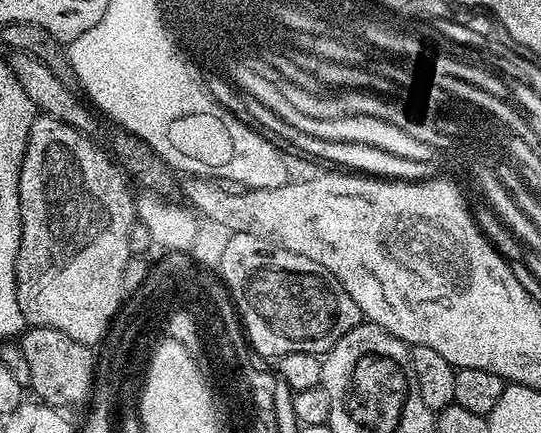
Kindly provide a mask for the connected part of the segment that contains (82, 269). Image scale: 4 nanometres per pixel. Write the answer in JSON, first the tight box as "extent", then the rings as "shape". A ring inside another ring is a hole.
{"extent":[17,116,137,347],"shape":[[[36,116],[29,128],[25,156],[19,173],[19,203],[21,204],[21,248],[17,252],[17,300],[23,309],[24,323],[45,328],[57,328],[57,332],[65,332],[65,336],[73,336],[73,340],[84,342],[86,346],[94,347],[102,343],[111,326],[112,318],[118,313],[124,303],[123,273],[125,264],[133,257],[130,250],[130,232],[137,223],[135,213],[136,195],[131,194],[127,187],[129,178],[117,165],[114,157],[106,149],[104,151],[95,143],[94,137],[83,134],[77,128],[65,124],[56,118]]]}

